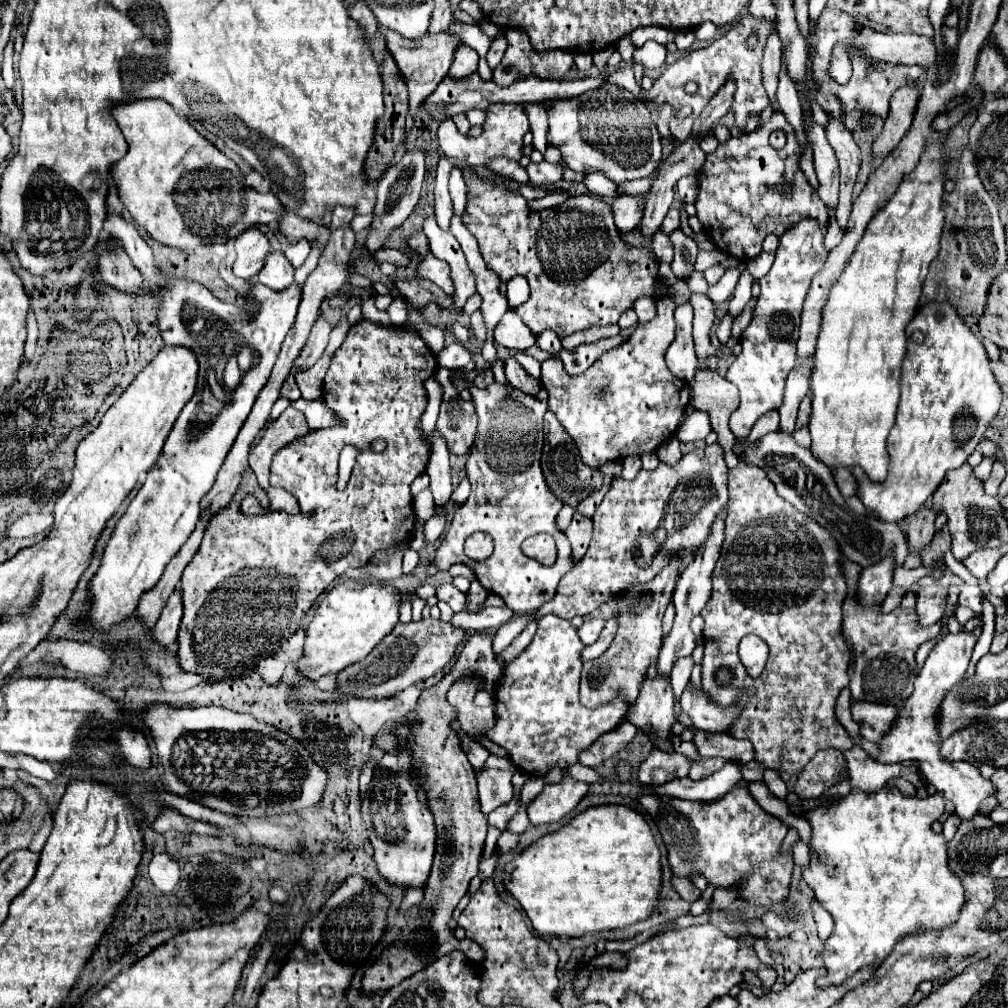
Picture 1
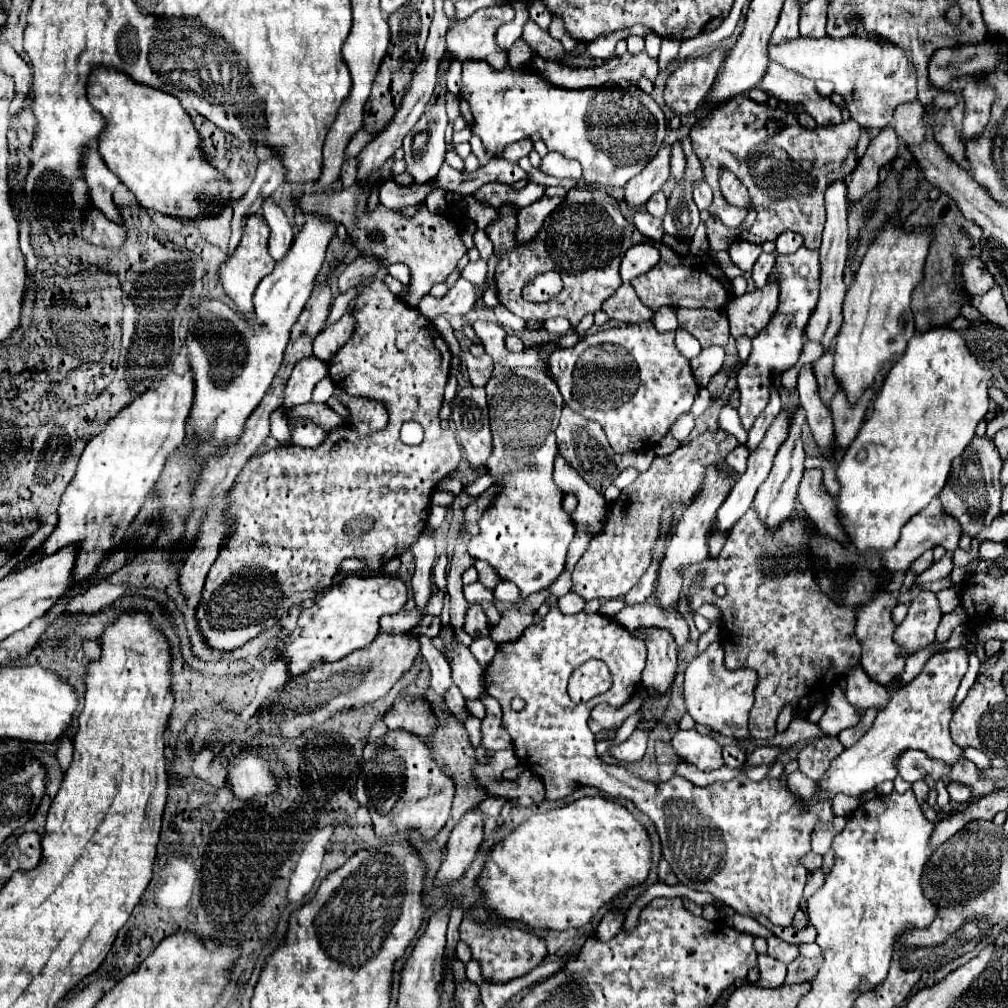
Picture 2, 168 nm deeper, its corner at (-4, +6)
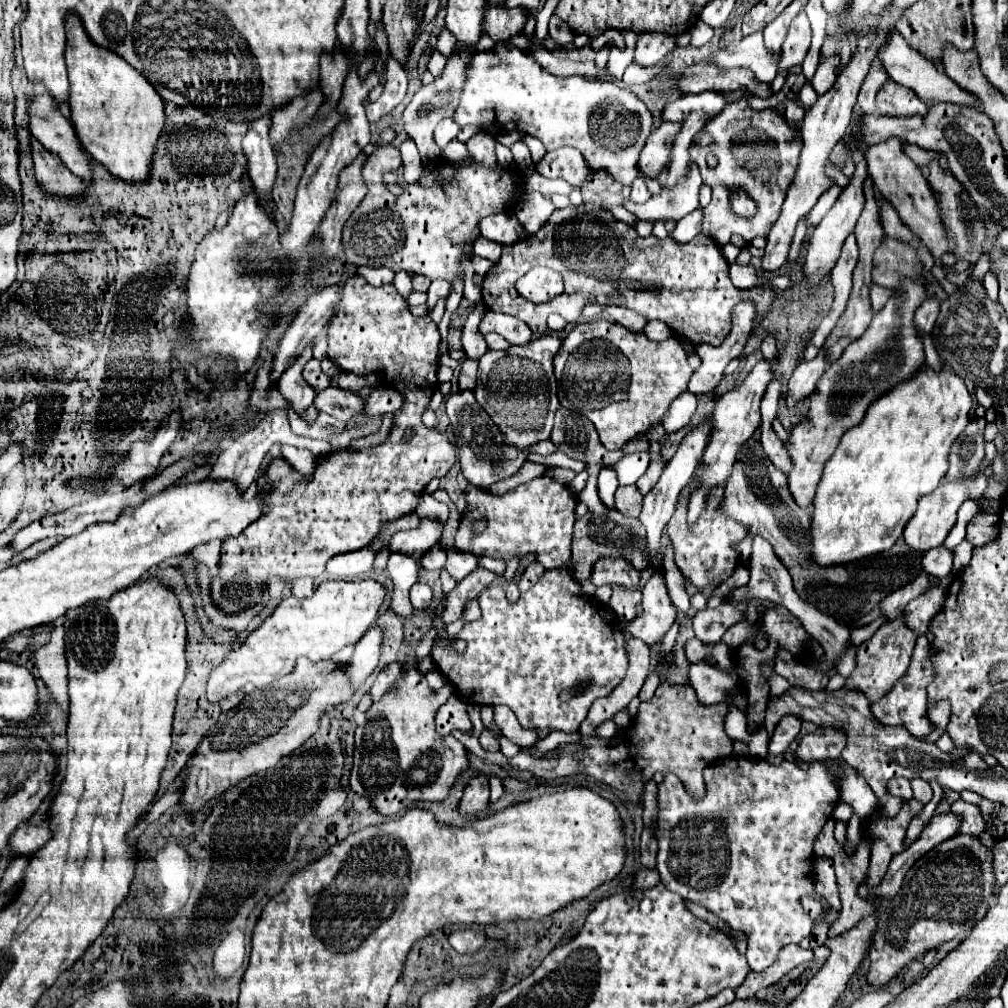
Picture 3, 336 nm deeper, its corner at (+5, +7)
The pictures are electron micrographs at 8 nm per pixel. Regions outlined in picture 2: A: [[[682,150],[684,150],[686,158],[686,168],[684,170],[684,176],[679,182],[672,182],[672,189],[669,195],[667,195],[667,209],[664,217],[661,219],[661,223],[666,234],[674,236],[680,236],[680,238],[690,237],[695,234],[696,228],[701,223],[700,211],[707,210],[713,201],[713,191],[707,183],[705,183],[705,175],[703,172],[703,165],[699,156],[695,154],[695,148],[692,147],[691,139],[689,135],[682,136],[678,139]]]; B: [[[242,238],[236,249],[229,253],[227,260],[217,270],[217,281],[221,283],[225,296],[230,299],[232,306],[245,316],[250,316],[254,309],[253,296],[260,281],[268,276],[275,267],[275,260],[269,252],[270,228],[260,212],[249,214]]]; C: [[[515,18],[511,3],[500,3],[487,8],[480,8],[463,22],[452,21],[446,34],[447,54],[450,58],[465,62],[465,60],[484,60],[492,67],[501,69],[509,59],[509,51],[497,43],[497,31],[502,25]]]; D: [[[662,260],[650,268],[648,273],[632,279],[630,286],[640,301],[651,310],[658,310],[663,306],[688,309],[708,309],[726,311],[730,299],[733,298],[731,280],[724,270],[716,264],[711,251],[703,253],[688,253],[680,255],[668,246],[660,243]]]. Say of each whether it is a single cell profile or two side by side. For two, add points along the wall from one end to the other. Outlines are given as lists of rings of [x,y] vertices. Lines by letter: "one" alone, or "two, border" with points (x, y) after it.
A: two, border (704, 183), (699, 182), (692, 191), (695, 206), (699, 211)
B: one
C: one
D: one

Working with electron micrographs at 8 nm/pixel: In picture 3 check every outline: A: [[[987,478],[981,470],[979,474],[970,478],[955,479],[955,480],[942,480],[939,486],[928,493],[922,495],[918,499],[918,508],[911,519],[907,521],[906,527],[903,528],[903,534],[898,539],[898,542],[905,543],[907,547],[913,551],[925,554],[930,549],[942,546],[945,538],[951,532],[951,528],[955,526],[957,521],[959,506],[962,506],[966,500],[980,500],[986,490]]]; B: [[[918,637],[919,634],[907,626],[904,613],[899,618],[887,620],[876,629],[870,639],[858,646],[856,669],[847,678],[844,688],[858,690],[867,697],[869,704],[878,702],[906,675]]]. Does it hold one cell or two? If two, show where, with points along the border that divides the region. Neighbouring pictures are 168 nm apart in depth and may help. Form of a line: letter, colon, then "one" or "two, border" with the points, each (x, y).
A: one
B: one

